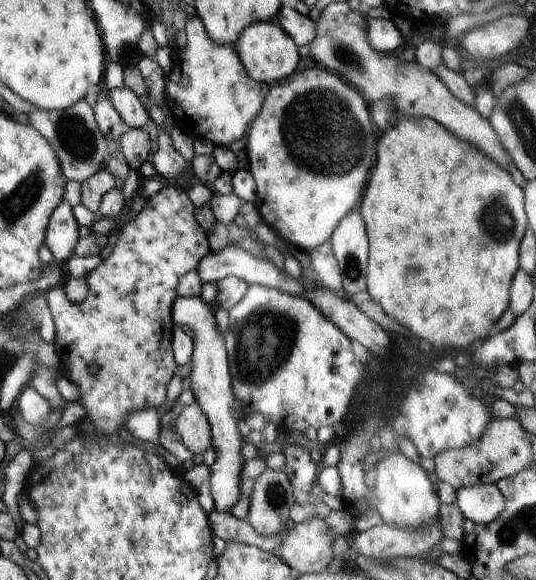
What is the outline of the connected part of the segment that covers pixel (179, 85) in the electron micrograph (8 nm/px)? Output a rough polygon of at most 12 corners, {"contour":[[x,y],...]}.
{"contour":[[198,16],[172,48],[165,105],[193,139],[245,138],[270,85]]}

